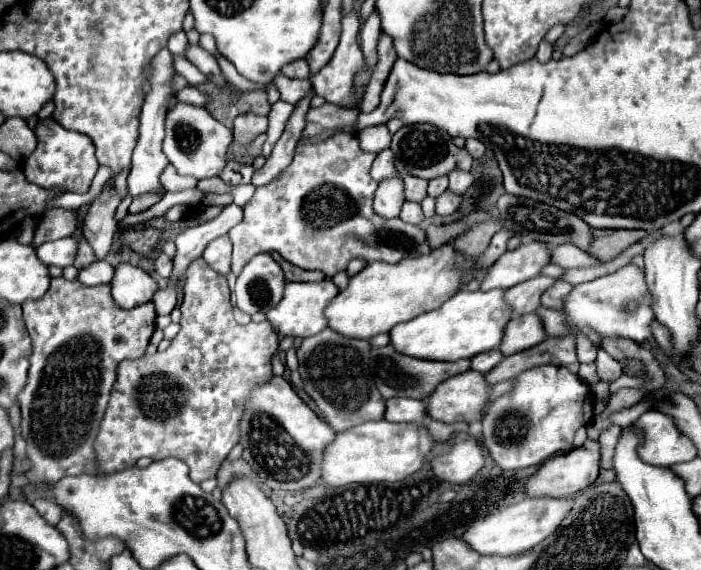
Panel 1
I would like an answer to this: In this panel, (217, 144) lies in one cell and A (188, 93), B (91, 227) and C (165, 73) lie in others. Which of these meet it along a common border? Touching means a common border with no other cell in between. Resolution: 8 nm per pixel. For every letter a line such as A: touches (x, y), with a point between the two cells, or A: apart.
A: touches (192, 104)
B: apart
C: touches (163, 140)

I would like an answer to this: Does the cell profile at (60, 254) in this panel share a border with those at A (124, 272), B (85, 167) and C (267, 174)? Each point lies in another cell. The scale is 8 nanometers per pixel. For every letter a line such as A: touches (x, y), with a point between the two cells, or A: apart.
A: apart
B: apart
C: apart

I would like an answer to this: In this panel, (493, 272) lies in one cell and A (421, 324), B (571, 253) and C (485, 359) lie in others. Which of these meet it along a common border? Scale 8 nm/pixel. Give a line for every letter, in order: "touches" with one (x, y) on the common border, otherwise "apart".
A: touches (491, 289)
B: touches (549, 254)
C: apart

